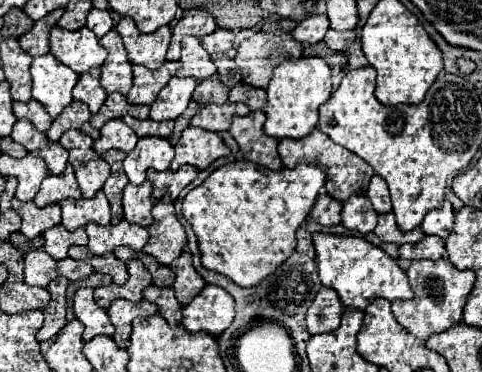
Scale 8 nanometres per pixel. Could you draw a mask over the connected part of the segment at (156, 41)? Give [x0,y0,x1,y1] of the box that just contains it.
[116,16,170,68]

